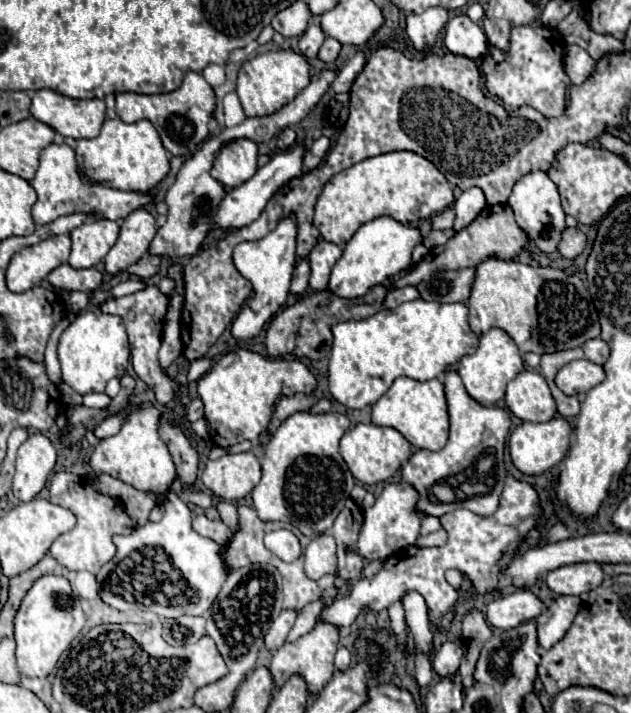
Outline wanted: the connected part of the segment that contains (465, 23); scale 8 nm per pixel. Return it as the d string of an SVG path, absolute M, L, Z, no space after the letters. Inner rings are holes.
M454 14L448 20L444 30L444 44L452 54L460 54L472 60L478 60L488 52L484 30L466 14Z

